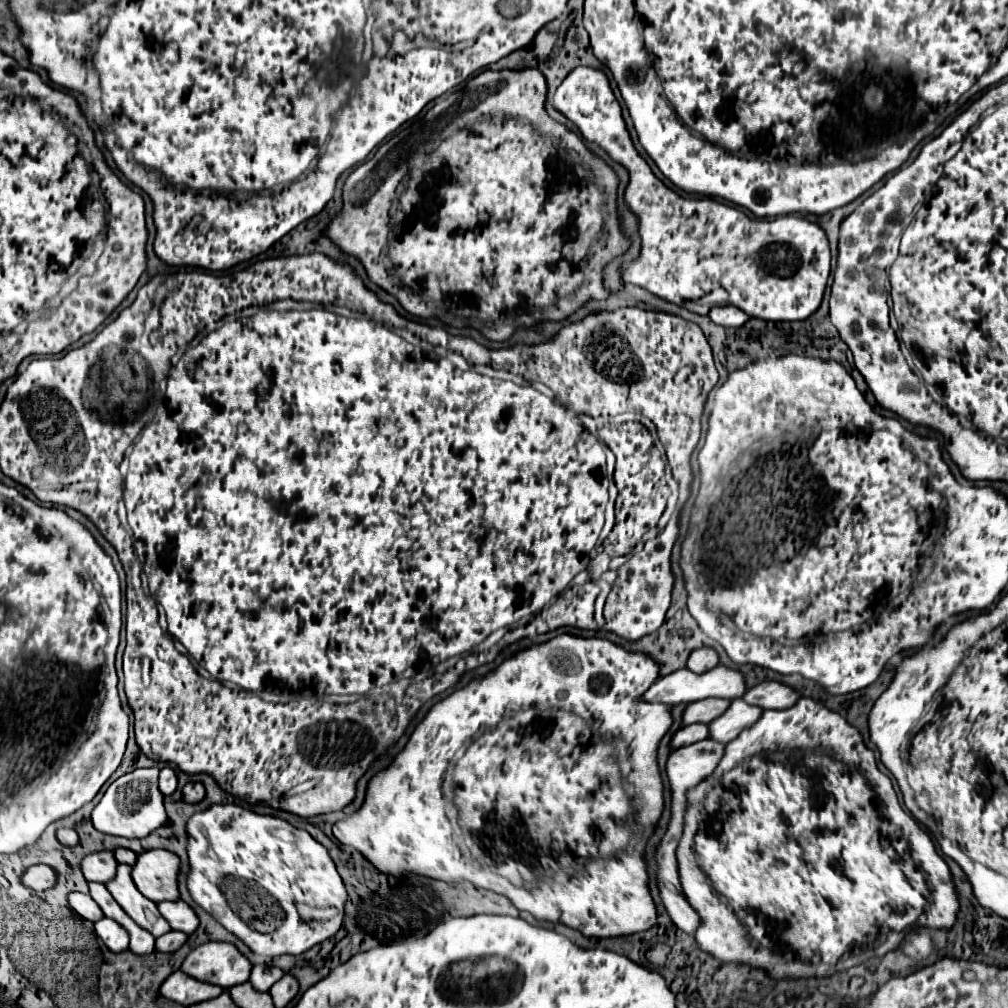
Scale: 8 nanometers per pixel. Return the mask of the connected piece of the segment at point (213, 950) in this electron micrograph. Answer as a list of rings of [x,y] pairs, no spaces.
[[[206,942],[194,948],[182,964],[182,972],[188,976],[222,988],[246,982],[250,970],[250,960],[228,942]]]

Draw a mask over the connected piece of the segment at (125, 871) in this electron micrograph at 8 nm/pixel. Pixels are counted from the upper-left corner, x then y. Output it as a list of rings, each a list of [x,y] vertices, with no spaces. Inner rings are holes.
[[[120,864],[114,880],[110,880],[106,884],[106,888],[114,896],[114,900],[124,908],[124,912],[130,918],[134,918],[134,922],[138,922],[138,926],[146,928],[156,938],[162,936],[162,934],[166,934],[166,932],[170,932],[172,928],[162,918],[162,914],[158,912],[158,906],[152,900],[144,898],[138,892],[138,888],[134,886],[134,880],[130,878],[130,870],[132,870],[132,866]]]

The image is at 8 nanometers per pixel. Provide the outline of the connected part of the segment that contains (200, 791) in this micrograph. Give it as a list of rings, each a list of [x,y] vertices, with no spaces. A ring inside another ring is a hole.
[[[188,782],[188,784],[184,786],[182,794],[184,794],[184,800],[186,800],[186,802],[198,804],[198,802],[202,802],[202,798],[206,796],[206,790],[204,790],[202,782]]]

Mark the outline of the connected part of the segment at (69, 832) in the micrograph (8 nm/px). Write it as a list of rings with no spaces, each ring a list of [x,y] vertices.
[[[60,828],[58,830],[58,840],[64,844],[64,846],[76,846],[78,844],[78,834],[76,834],[76,830],[72,830],[72,828]]]

